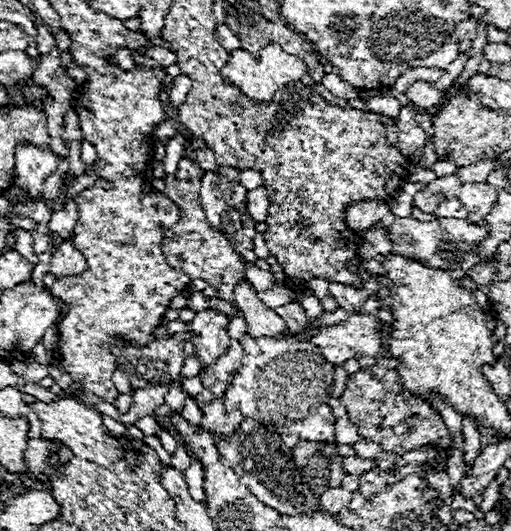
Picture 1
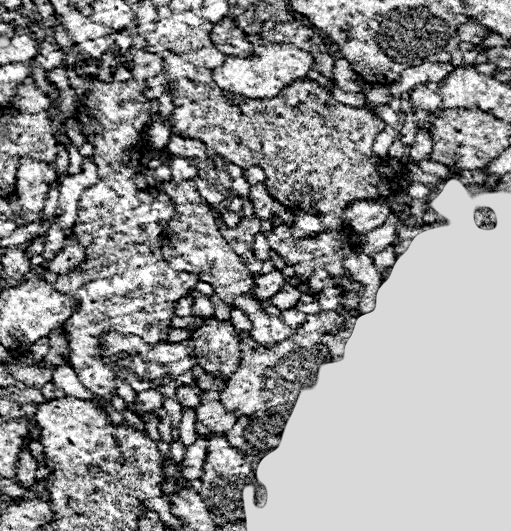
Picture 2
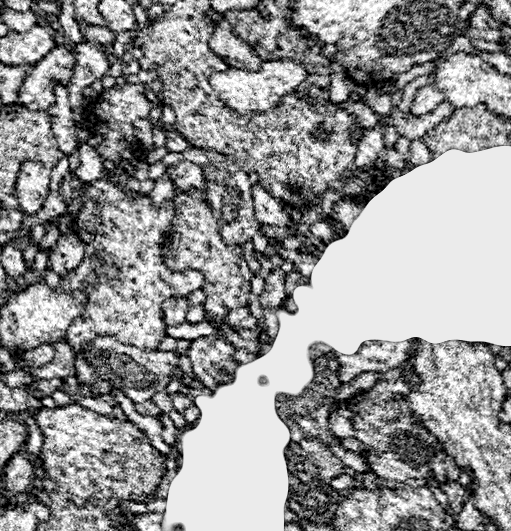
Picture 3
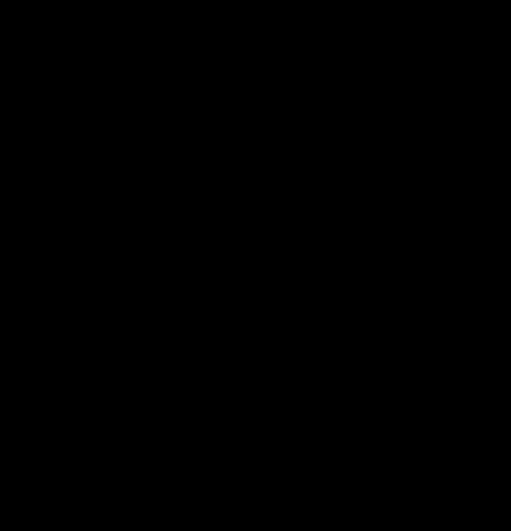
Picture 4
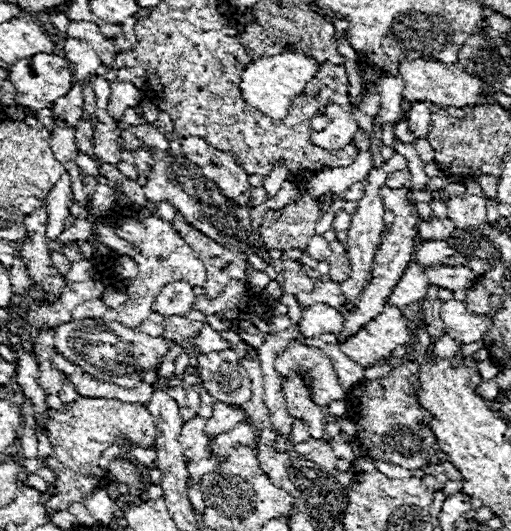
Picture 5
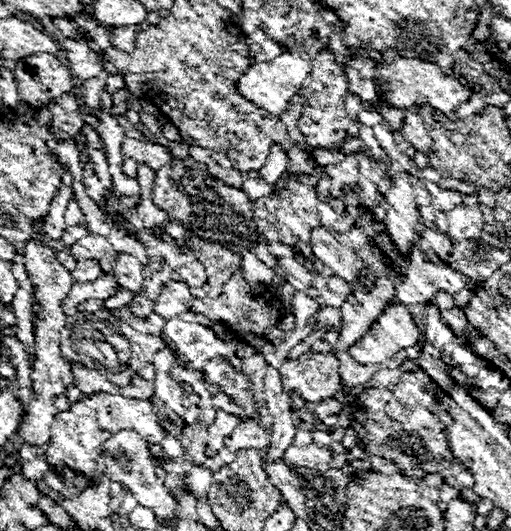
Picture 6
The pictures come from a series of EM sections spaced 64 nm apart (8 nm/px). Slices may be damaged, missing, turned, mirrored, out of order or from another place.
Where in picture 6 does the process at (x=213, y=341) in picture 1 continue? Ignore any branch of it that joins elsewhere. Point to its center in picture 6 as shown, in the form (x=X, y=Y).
(x=233, y=392)

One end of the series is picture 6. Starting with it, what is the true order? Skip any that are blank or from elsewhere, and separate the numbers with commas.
6, 5, 3, 2, 1

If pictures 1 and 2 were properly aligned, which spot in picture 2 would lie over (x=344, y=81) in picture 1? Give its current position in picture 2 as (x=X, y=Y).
(x=352, y=75)

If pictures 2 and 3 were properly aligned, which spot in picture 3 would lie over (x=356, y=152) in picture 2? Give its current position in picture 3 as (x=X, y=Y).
(x=344, y=154)

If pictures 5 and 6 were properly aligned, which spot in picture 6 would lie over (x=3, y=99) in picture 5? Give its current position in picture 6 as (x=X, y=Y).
(x=3, y=100)

